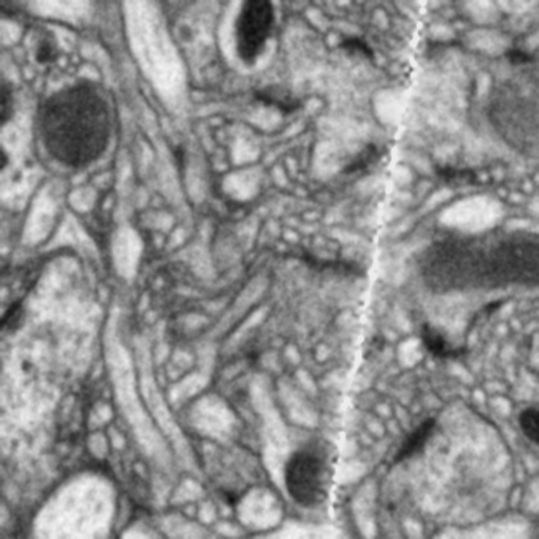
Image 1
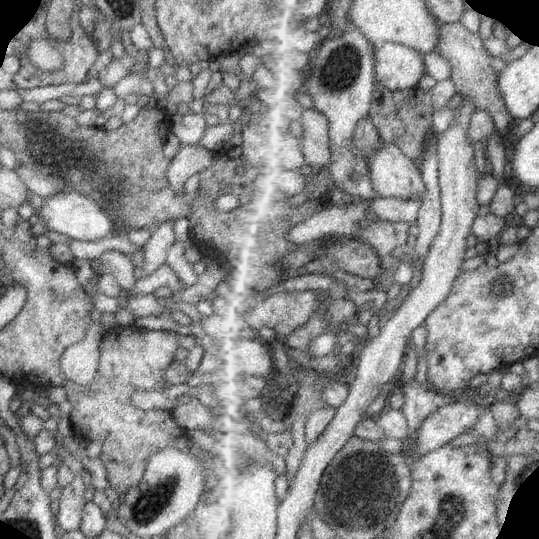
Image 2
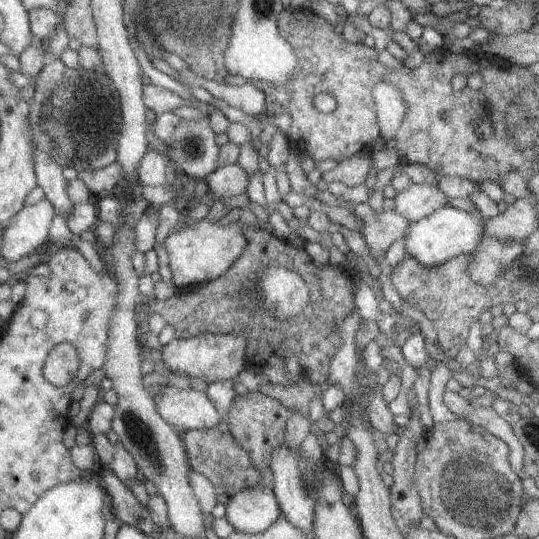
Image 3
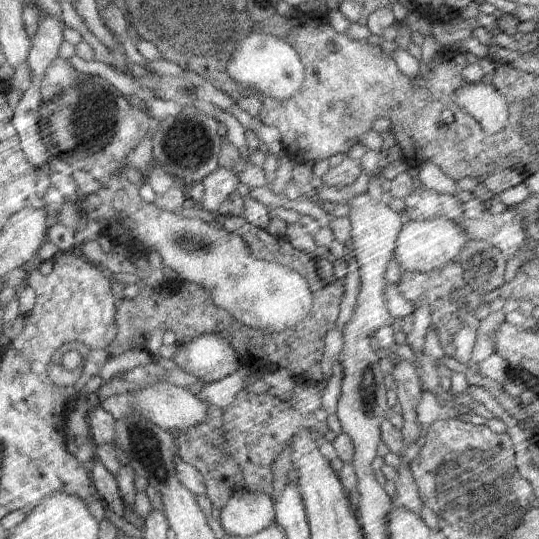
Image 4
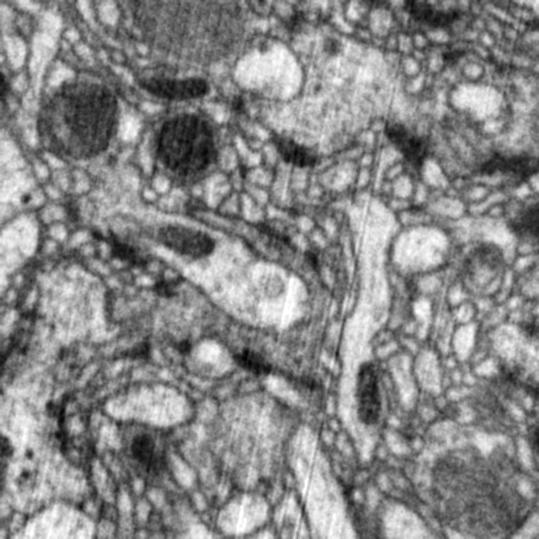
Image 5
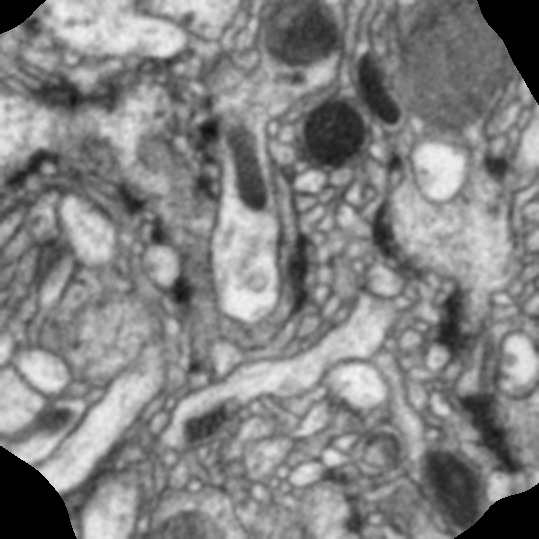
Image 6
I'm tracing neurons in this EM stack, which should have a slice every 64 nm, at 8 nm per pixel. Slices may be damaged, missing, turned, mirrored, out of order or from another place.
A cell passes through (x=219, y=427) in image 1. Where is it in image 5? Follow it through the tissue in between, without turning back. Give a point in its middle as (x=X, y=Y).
(x=160, y=407)

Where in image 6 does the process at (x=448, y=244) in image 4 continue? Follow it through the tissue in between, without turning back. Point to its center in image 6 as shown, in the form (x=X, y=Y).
(x=359, y=388)

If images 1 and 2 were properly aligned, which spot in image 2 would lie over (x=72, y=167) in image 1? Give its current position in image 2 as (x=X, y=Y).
(x=385, y=457)

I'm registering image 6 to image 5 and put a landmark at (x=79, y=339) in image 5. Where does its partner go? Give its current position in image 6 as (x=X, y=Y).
(x=112, y=142)

